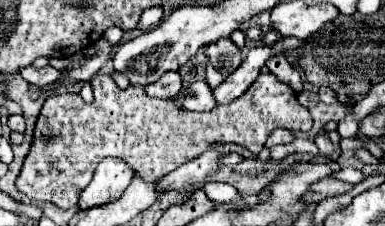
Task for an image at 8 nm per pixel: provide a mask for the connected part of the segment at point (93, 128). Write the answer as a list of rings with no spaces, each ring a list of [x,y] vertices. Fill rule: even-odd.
[[[98,74],[92,104],[84,104],[80,94],[54,94],[46,98],[34,128],[34,140],[16,178],[16,190],[30,200],[48,200],[60,208],[74,208],[78,192],[90,184],[94,168],[108,156],[122,158],[138,176],[154,180],[170,174],[218,142],[242,144],[258,154],[274,128],[288,128],[292,132],[308,132],[312,128],[310,112],[298,104],[296,92],[274,74],[260,74],[240,98],[218,104],[204,114],[184,112],[176,98],[150,98],[142,86],[122,90],[110,76]]]

